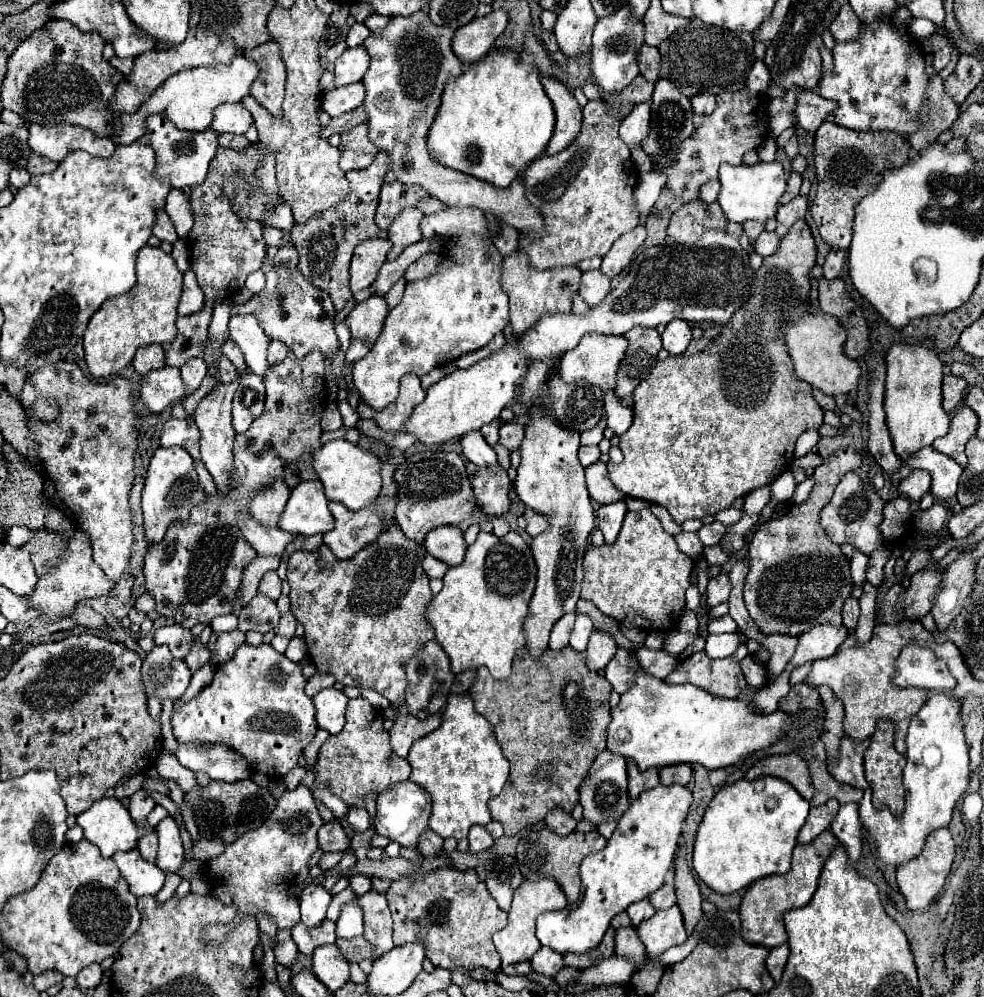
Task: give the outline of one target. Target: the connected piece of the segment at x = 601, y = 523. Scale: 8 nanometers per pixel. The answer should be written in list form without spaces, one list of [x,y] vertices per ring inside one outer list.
[[[624,501],[600,505],[600,509],[596,511],[596,523],[598,523],[598,529],[604,533],[606,543],[612,543],[612,539],[618,537],[618,531],[622,527],[622,519],[624,519],[626,511],[628,509],[626,509]]]

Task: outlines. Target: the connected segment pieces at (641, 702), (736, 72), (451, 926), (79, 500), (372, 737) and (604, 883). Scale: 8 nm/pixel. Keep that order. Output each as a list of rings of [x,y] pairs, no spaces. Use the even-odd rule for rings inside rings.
[[[638,665],[634,681],[636,683],[620,697],[618,707],[612,709],[612,721],[608,725],[608,749],[634,759],[642,771],[650,767],[666,767],[668,763],[700,763],[710,771],[728,767],[734,765],[738,759],[746,759],[752,753],[768,749],[778,739],[782,739],[782,731],[792,725],[792,717],[780,709],[764,715],[756,711],[748,701],[724,699],[692,683],[670,685],[646,673],[642,665]]]
[[[692,19],[684,29],[678,29],[658,45],[662,53],[660,77],[670,79],[686,97],[700,91],[740,91],[750,67],[754,65],[754,37],[750,33],[734,33],[720,27],[710,27],[700,19]]]
[[[452,867],[436,869],[424,877],[410,877],[394,881],[386,893],[392,919],[394,919],[394,933],[392,939],[396,945],[404,945],[406,941],[418,941],[426,947],[426,957],[434,963],[434,967],[444,969],[464,969],[472,971],[476,967],[484,967],[490,971],[500,969],[500,955],[492,945],[492,935],[506,927],[508,913],[498,907],[498,903],[492,899],[492,895],[486,889],[486,883],[478,879],[476,871],[456,871]]]
[[[58,361],[54,367],[44,367],[30,375],[24,383],[20,403],[26,411],[26,421],[30,429],[32,447],[38,449],[38,457],[42,459],[42,477],[44,477],[44,491],[42,495],[58,507],[76,529],[84,531],[90,537],[94,563],[106,573],[108,579],[114,583],[122,577],[124,569],[128,567],[130,553],[132,553],[132,513],[128,495],[134,481],[134,455],[136,455],[136,439],[138,429],[142,425],[140,415],[136,413],[136,393],[130,379],[114,377],[110,383],[98,383],[86,377],[80,367],[72,361]],[[36,387],[48,387],[48,397],[54,397],[60,409],[58,419],[54,421],[36,421],[32,403],[36,401]]]
[[[356,697],[348,701],[344,729],[338,735],[330,735],[320,747],[312,771],[318,789],[328,789],[348,803],[348,807],[354,807],[356,801],[364,801],[370,793],[380,793],[398,781],[406,781],[412,767],[408,759],[398,757],[390,749],[390,735],[384,729],[382,711],[372,707],[368,699]]]
[[[658,785],[646,789],[630,803],[618,821],[616,831],[602,851],[590,853],[580,863],[582,895],[580,901],[552,913],[542,913],[536,919],[536,937],[542,945],[556,953],[588,953],[598,947],[614,915],[630,903],[642,901],[652,891],[662,887],[666,873],[672,869],[674,853],[682,833],[682,823],[692,805],[692,791],[684,785]]]

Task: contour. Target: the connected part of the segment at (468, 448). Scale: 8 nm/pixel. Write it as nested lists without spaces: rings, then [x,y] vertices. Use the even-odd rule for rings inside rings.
[[[470,431],[470,433],[466,433],[466,435],[460,439],[460,443],[462,443],[462,453],[464,453],[464,457],[466,457],[468,461],[472,461],[474,465],[484,467],[484,469],[498,465],[494,449],[486,443],[486,439],[482,439],[480,431]]]

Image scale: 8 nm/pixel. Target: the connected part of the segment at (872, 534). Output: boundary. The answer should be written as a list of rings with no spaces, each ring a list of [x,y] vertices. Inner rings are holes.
[[[850,471],[838,483],[830,503],[826,503],[824,509],[820,511],[820,525],[836,545],[850,543],[864,555],[870,555],[876,547],[884,543],[882,533],[878,531],[878,523],[882,521],[882,507],[884,501],[880,499],[880,495],[874,489],[866,487],[862,479]]]

